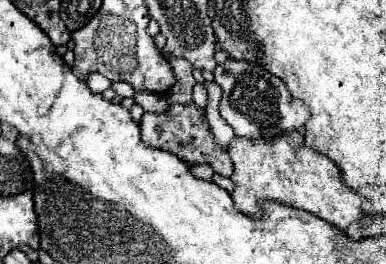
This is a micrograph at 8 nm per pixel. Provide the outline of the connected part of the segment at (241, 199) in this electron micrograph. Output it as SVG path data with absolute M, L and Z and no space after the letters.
M289 133L277 139L263 141L233 137L229 145L229 155L235 163L235 171L231 177L235 183L235 191L231 197L235 201L235 207L245 215L261 219L263 207L259 203L277 201L295 209L309 211L345 233L347 225L359 221L363 213L365 197L357 195L343 181L339 167L331 159L309 149L303 143L301 133Z

